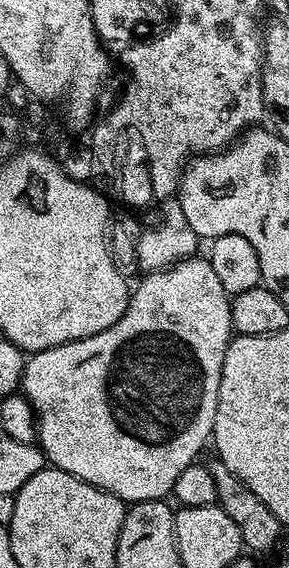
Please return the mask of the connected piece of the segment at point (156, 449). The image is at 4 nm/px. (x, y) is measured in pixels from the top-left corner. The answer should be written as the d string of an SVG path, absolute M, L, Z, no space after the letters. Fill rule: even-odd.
M191 258L188 260L181 260L179 264L173 264L171 268L162 268L159 272L145 273L137 281L136 287L131 291L130 301L128 306L124 310L124 314L120 318L120 322L112 322L112 326L108 326L108 330L100 330L100 334L92 334L88 338L80 338L76 342L68 342L67 344L61 344L60 346L52 346L48 350L43 352L35 352L27 359L26 369L22 375L22 382L20 385L21 395L26 397L27 402L34 408L34 415L36 417L36 423L38 425L38 438L37 445L42 449L42 453L45 454L47 461L53 467L64 470L68 474L72 474L76 478L80 478L84 482L88 482L92 486L102 488L106 492L111 492L116 498L120 498L124 502L130 504L138 504L142 500L161 500L166 498L170 492L174 490L176 486L176 478L180 478L180 473L184 470L188 470L188 466L195 463L199 459L198 456L202 452L202 447L211 443L214 435L214 423L216 422L216 406L218 405L218 395L220 394L220 378L222 377L222 367L224 366L224 354L228 350L232 339L232 329L230 326L230 302L231 297L227 296L224 286L220 286L220 278L216 278L216 270L212 270L209 259Z

